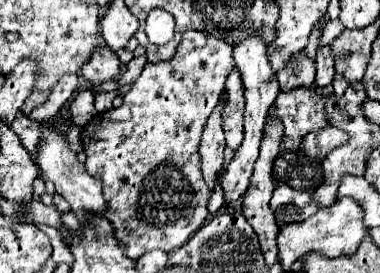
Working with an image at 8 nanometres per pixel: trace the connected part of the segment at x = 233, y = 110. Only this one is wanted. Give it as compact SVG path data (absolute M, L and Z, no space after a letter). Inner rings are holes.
M237 70L231 72L227 78L227 90L229 90L229 106L225 108L225 118L223 118L223 130L227 138L227 146L231 150L237 150L243 142L243 90L241 90L241 78Z

